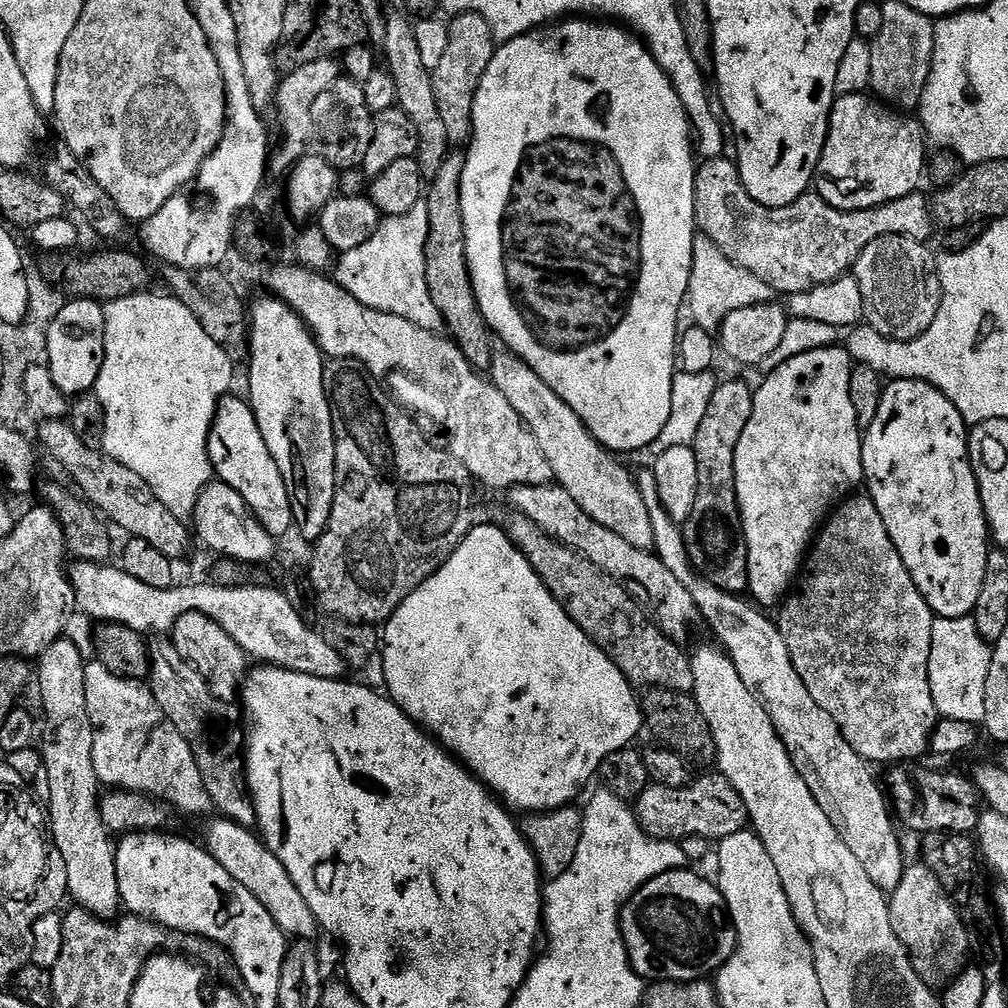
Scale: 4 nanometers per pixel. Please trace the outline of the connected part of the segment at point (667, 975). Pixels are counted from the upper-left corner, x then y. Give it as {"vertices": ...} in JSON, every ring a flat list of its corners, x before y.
{"vertices":[[692,871,663,872,633,892,620,910,620,933,624,935,628,961,645,982,703,980,719,972,736,948,736,932,728,919,728,908,719,887]]}

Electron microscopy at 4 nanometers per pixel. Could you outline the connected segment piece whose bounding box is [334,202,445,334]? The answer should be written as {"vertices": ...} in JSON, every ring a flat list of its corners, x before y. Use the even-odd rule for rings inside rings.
{"vertices":[[422,202,407,214,385,216,378,230,362,246,339,253,334,264,334,279,364,306,406,318,422,330,440,334,445,331,442,314,430,298,426,286,426,234,430,230,427,203]]}

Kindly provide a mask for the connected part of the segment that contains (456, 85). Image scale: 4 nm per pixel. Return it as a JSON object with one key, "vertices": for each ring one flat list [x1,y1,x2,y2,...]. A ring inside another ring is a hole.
{"vertices":[[473,12,453,15,448,24,448,33,450,42,446,45,445,54,439,60,438,66,432,69,434,102,438,102,438,111,446,126,449,145,464,146,472,139,474,98,490,62,496,56,498,42,490,30,490,22,486,22,482,14]]}

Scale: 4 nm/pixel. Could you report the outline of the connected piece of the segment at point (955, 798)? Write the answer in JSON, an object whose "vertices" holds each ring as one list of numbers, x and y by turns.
{"vertices":[[896,766,886,783,886,796,895,819,912,832,955,832,972,834,982,811,982,797,971,779,956,772,931,772,920,766]]}

